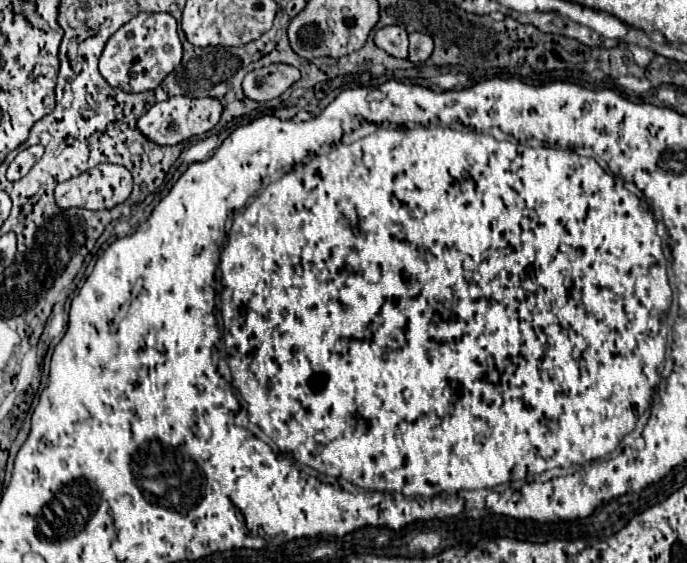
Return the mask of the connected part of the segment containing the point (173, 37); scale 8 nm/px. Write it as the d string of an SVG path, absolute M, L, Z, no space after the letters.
M139 12L107 40L99 58L99 72L113 88L121 88L125 92L145 92L157 88L181 62L181 56L183 46L177 34L175 18L171 14Z

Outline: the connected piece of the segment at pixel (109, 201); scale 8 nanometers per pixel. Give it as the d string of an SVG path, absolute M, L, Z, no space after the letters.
M103 164L91 168L89 172L83 172L71 180L65 180L61 184L57 184L55 188L55 202L59 208L87 208L87 210L105 210L105 208L113 208L121 202L125 202L129 198L133 190L133 178L129 174L129 170L121 164Z

